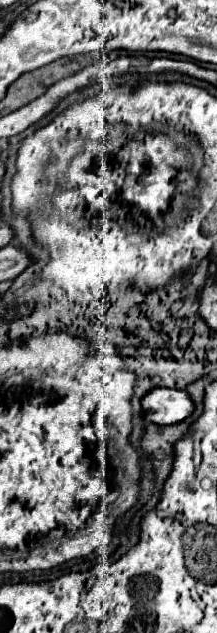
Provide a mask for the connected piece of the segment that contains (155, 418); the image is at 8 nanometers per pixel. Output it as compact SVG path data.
M167 387L151 389L141 399L141 407L143 407L145 421L157 423L157 425L179 423L185 417L189 417L193 411L193 403L185 391L167 389Z

